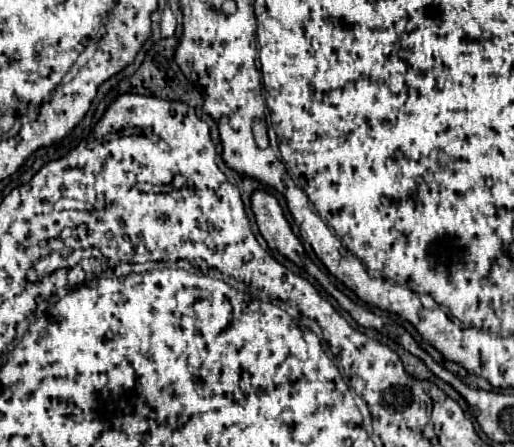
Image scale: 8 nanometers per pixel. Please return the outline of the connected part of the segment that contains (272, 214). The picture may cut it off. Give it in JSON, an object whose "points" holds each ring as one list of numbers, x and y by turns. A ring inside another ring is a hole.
{"points":[[255,191,251,197,251,209,255,213,259,231,267,241,269,249,279,251,281,255,299,265,301,263,299,259,305,251,297,235,293,235,291,225,287,223,277,199,265,191]]}

